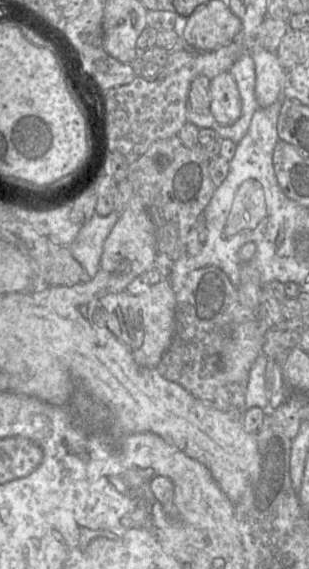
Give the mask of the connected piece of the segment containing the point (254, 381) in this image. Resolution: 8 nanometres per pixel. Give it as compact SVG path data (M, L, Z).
M261 354L255 360L247 378L246 405L268 410L270 407L272 390L268 391L265 373L270 360Z

